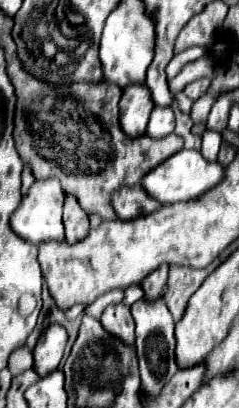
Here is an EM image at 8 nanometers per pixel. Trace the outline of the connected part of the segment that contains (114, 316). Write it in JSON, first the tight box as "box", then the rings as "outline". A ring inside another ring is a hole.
{"box":[100,303,134,345],"outline":[[[124,303],[118,305],[108,305],[102,311],[100,323],[106,331],[110,331],[112,335],[120,337],[124,343],[132,345],[134,343],[134,319],[130,315],[130,307]]]}

